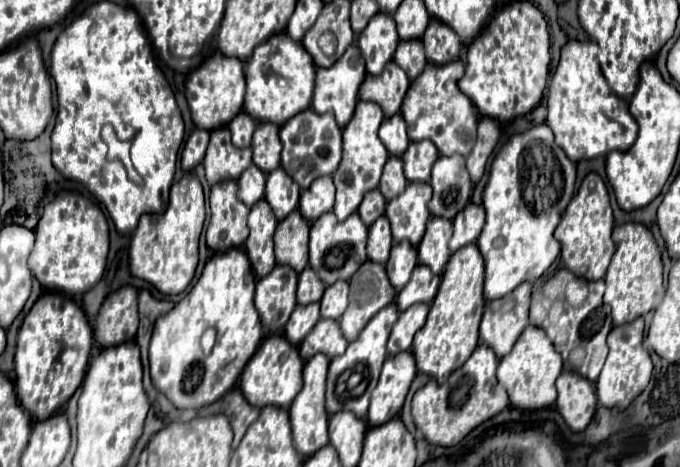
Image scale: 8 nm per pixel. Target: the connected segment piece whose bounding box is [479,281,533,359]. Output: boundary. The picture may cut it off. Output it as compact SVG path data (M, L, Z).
M525 281L525 285L513 289L509 297L501 297L485 305L479 337L497 353L499 359L513 349L517 337L529 325L531 289L533 285Z

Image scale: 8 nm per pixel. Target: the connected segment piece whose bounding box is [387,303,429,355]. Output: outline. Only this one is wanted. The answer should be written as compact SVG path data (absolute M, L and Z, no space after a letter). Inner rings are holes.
M423 303L411 305L407 311L399 313L399 319L397 319L397 323L391 331L389 345L387 345L389 355L397 355L401 351L411 349L413 335L423 327L423 323L427 319L427 313L429 313L429 305L425 307Z

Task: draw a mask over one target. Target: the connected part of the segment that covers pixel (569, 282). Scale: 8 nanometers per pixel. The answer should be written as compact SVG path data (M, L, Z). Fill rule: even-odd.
M561 269L553 279L549 279L545 285L541 285L535 293L533 293L533 303L539 303L541 309L531 309L531 325L541 327L547 337L553 341L555 349L563 355L563 369L565 371L575 371L583 377L587 377L589 381L595 381L599 377L599 371L605 363L607 357L607 333L611 331L611 317L607 309L599 309L603 305L603 291L605 291L605 283L603 281L587 281L587 279L579 279L573 273Z

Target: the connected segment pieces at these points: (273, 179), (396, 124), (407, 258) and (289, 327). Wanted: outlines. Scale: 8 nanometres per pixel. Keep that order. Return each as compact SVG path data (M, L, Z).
M277 167L273 173L267 175L267 189L265 199L269 201L275 217L281 221L299 205L299 185L285 173L285 169Z
M401 113L393 115L393 117L387 117L383 123L381 123L381 129L379 129L379 139L383 141L383 145L387 147L387 151L391 155L397 155L401 157L409 145L409 137L407 137L407 123L405 119L401 117Z
M401 241L391 247L391 255L385 269L389 273L389 281L395 287L395 291L403 289L415 265L417 265L417 249L413 245L409 245L407 241Z
M319 303L297 305L297 309L293 311L293 317L285 325L287 341L291 345L299 345L305 339L305 335L315 327L317 321L319 321Z

